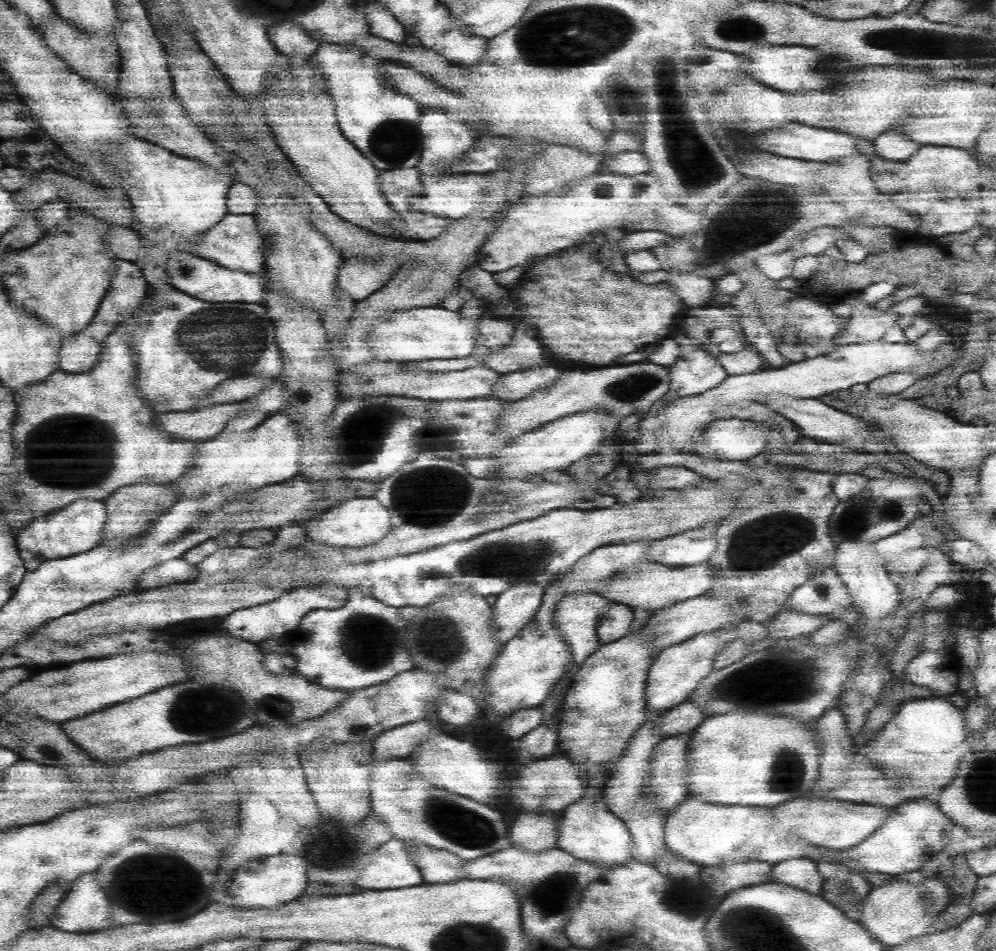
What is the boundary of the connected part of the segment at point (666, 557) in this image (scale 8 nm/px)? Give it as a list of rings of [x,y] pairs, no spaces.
[[[678,533],[672,538],[653,539],[647,546],[645,560],[662,563],[671,567],[685,567],[696,563],[704,563],[715,551],[716,539],[688,540],[688,536]]]

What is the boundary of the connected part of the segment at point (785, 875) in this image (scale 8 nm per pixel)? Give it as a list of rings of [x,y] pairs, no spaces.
[[[794,858],[794,860],[776,864],[772,870],[772,878],[778,884],[796,886],[796,888],[812,892],[812,894],[818,894],[824,884],[824,877],[820,874],[816,864],[810,860],[802,860],[802,858]]]

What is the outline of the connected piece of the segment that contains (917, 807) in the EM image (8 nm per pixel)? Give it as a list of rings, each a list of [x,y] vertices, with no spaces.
[[[910,802],[896,808],[896,812],[874,832],[854,848],[836,853],[836,862],[852,870],[902,874],[919,868],[943,848],[943,834],[954,828],[954,822],[932,802]]]

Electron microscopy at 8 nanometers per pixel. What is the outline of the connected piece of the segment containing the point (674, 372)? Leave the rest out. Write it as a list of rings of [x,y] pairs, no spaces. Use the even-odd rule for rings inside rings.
[[[680,345],[679,359],[669,369],[669,390],[679,397],[697,395],[723,384],[726,369],[711,356],[705,346]]]

